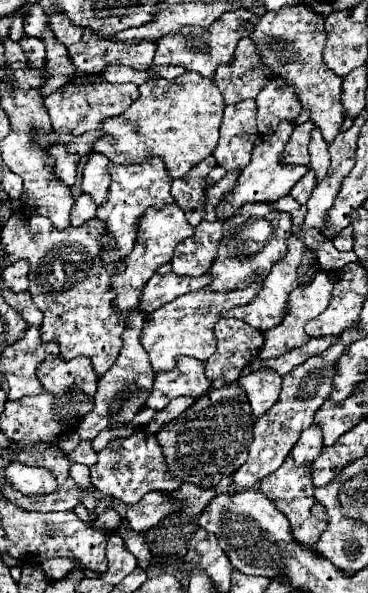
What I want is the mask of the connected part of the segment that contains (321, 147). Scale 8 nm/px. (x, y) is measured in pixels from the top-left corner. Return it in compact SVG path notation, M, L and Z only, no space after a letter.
M313 126L313 130L311 130L309 154L311 154L309 168L313 168L313 172L317 176L317 182L321 182L327 174L327 168L329 168L329 144L323 140L321 130L317 126Z

